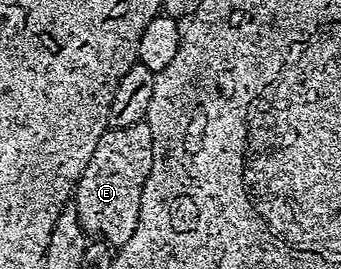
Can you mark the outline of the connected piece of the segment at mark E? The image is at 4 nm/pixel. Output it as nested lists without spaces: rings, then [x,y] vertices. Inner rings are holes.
[[[143,121],[135,125],[105,130],[103,137],[99,137],[99,145],[95,145],[95,153],[91,153],[91,161],[87,161],[87,169],[83,169],[79,177],[76,191],[71,196],[71,206],[77,210],[77,216],[86,236],[98,235],[110,243],[110,248],[116,249],[128,241],[131,233],[135,233],[135,225],[139,225],[139,205],[143,197],[143,185],[147,181],[147,173],[151,173],[152,160],[151,131]]]

